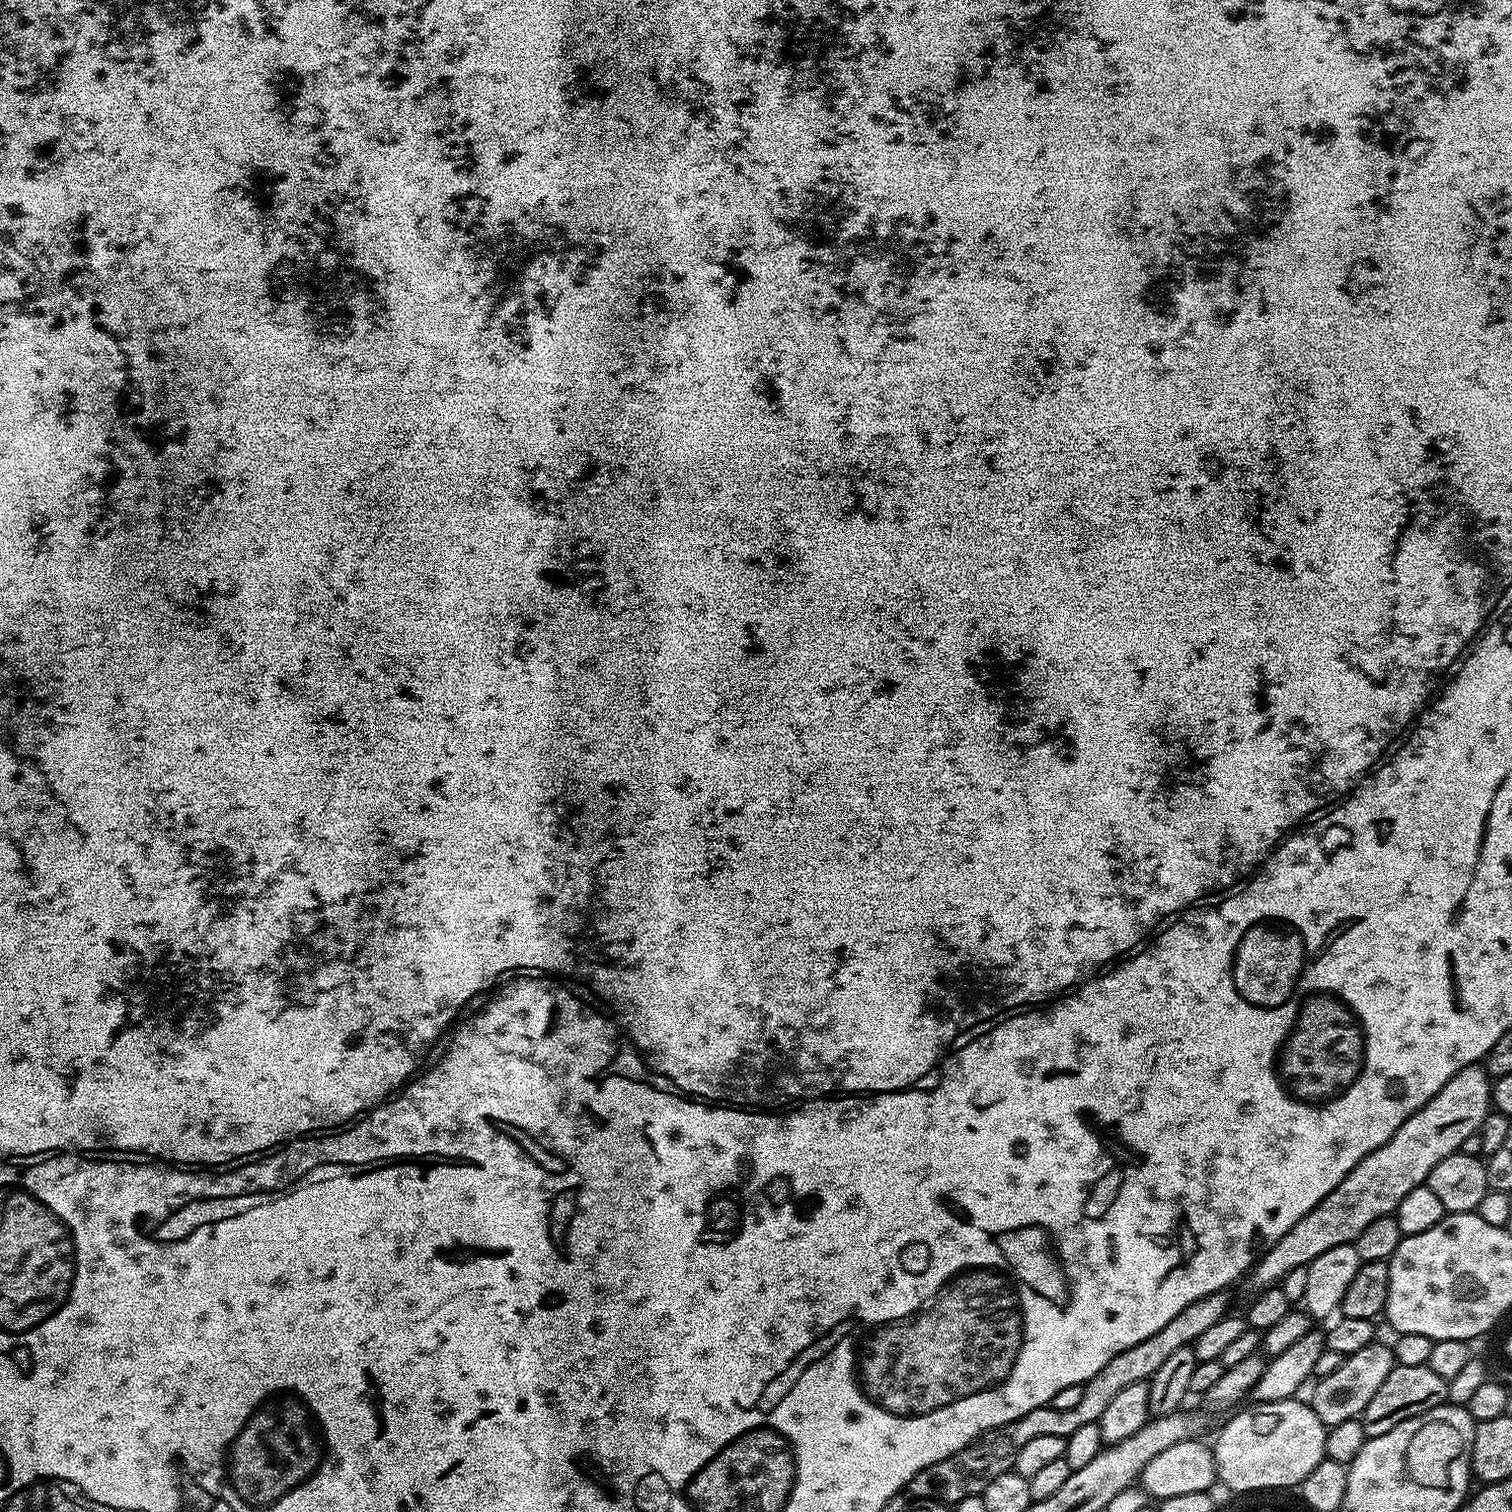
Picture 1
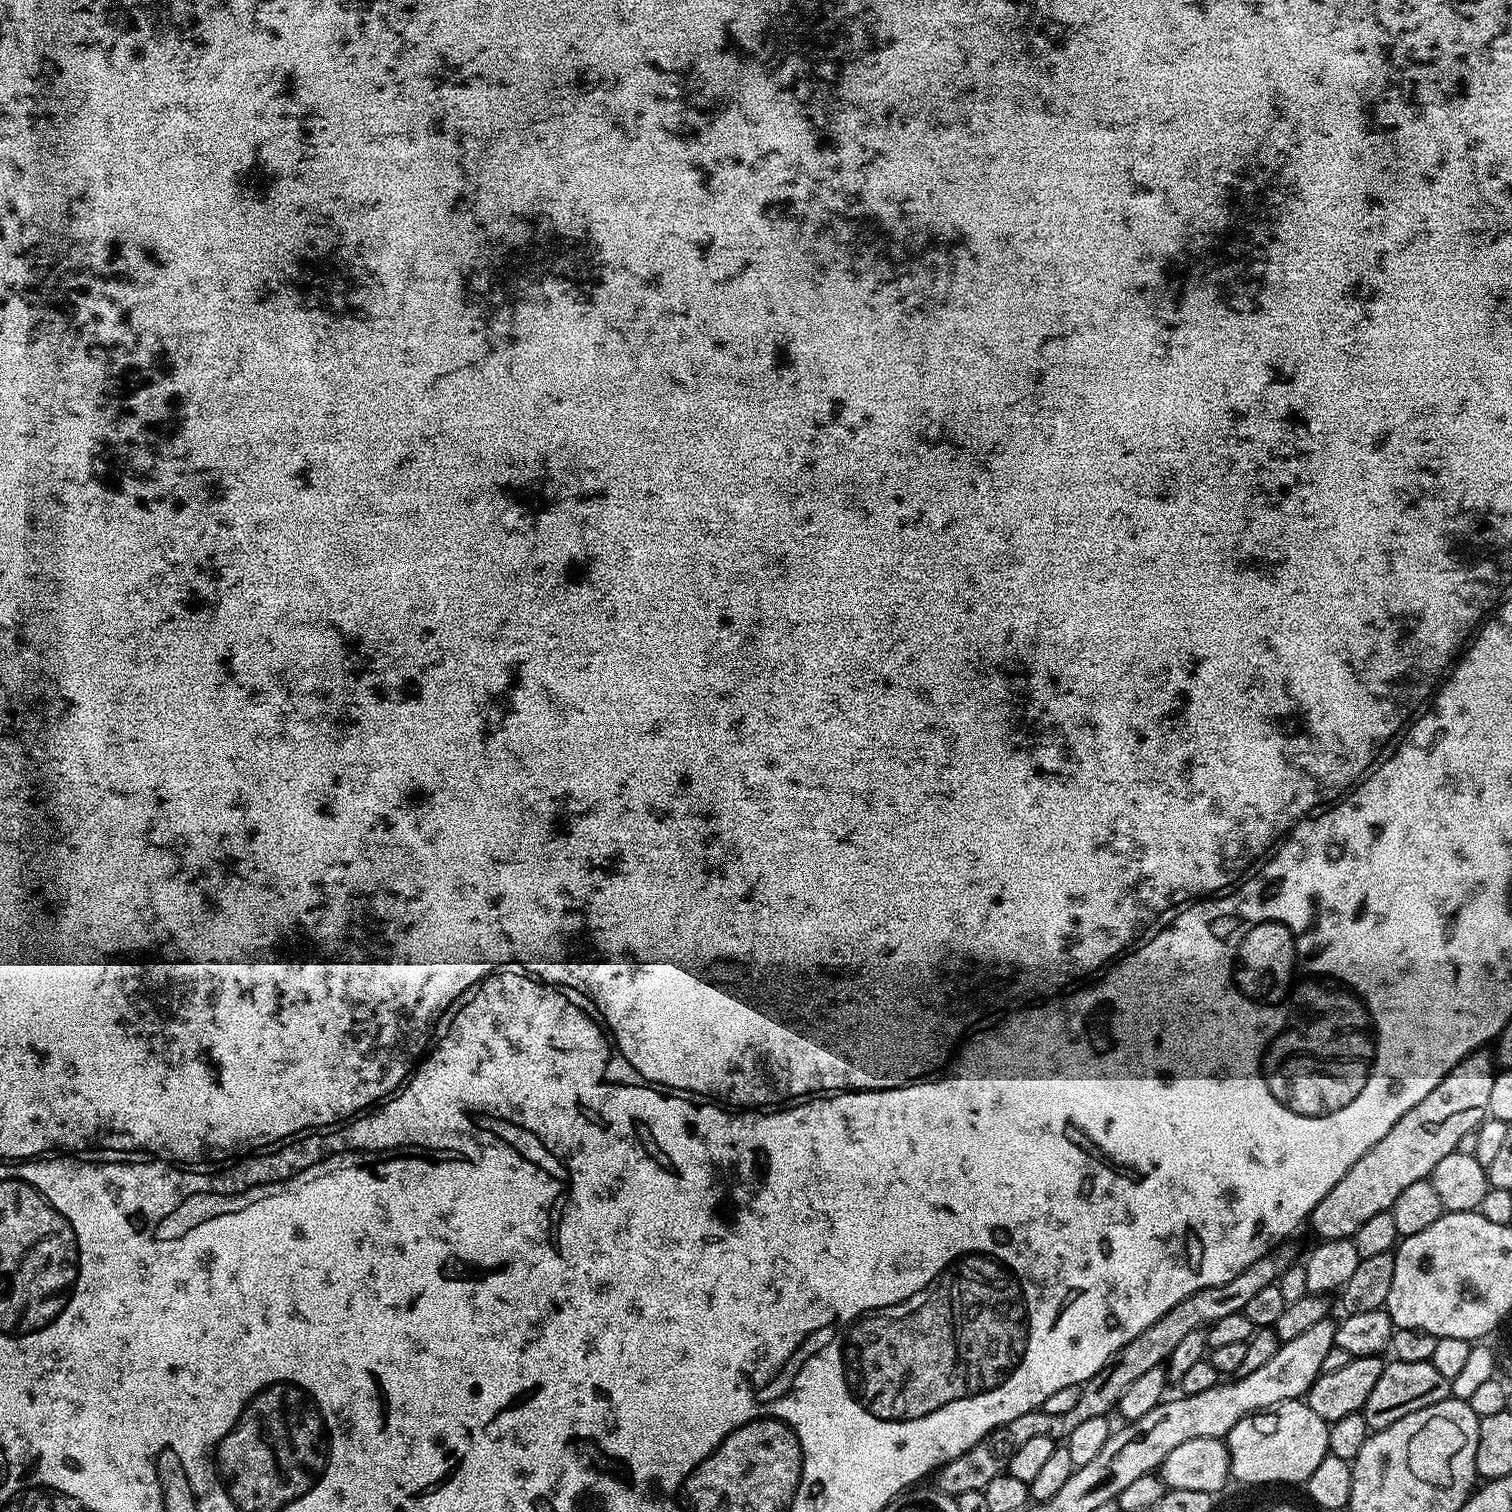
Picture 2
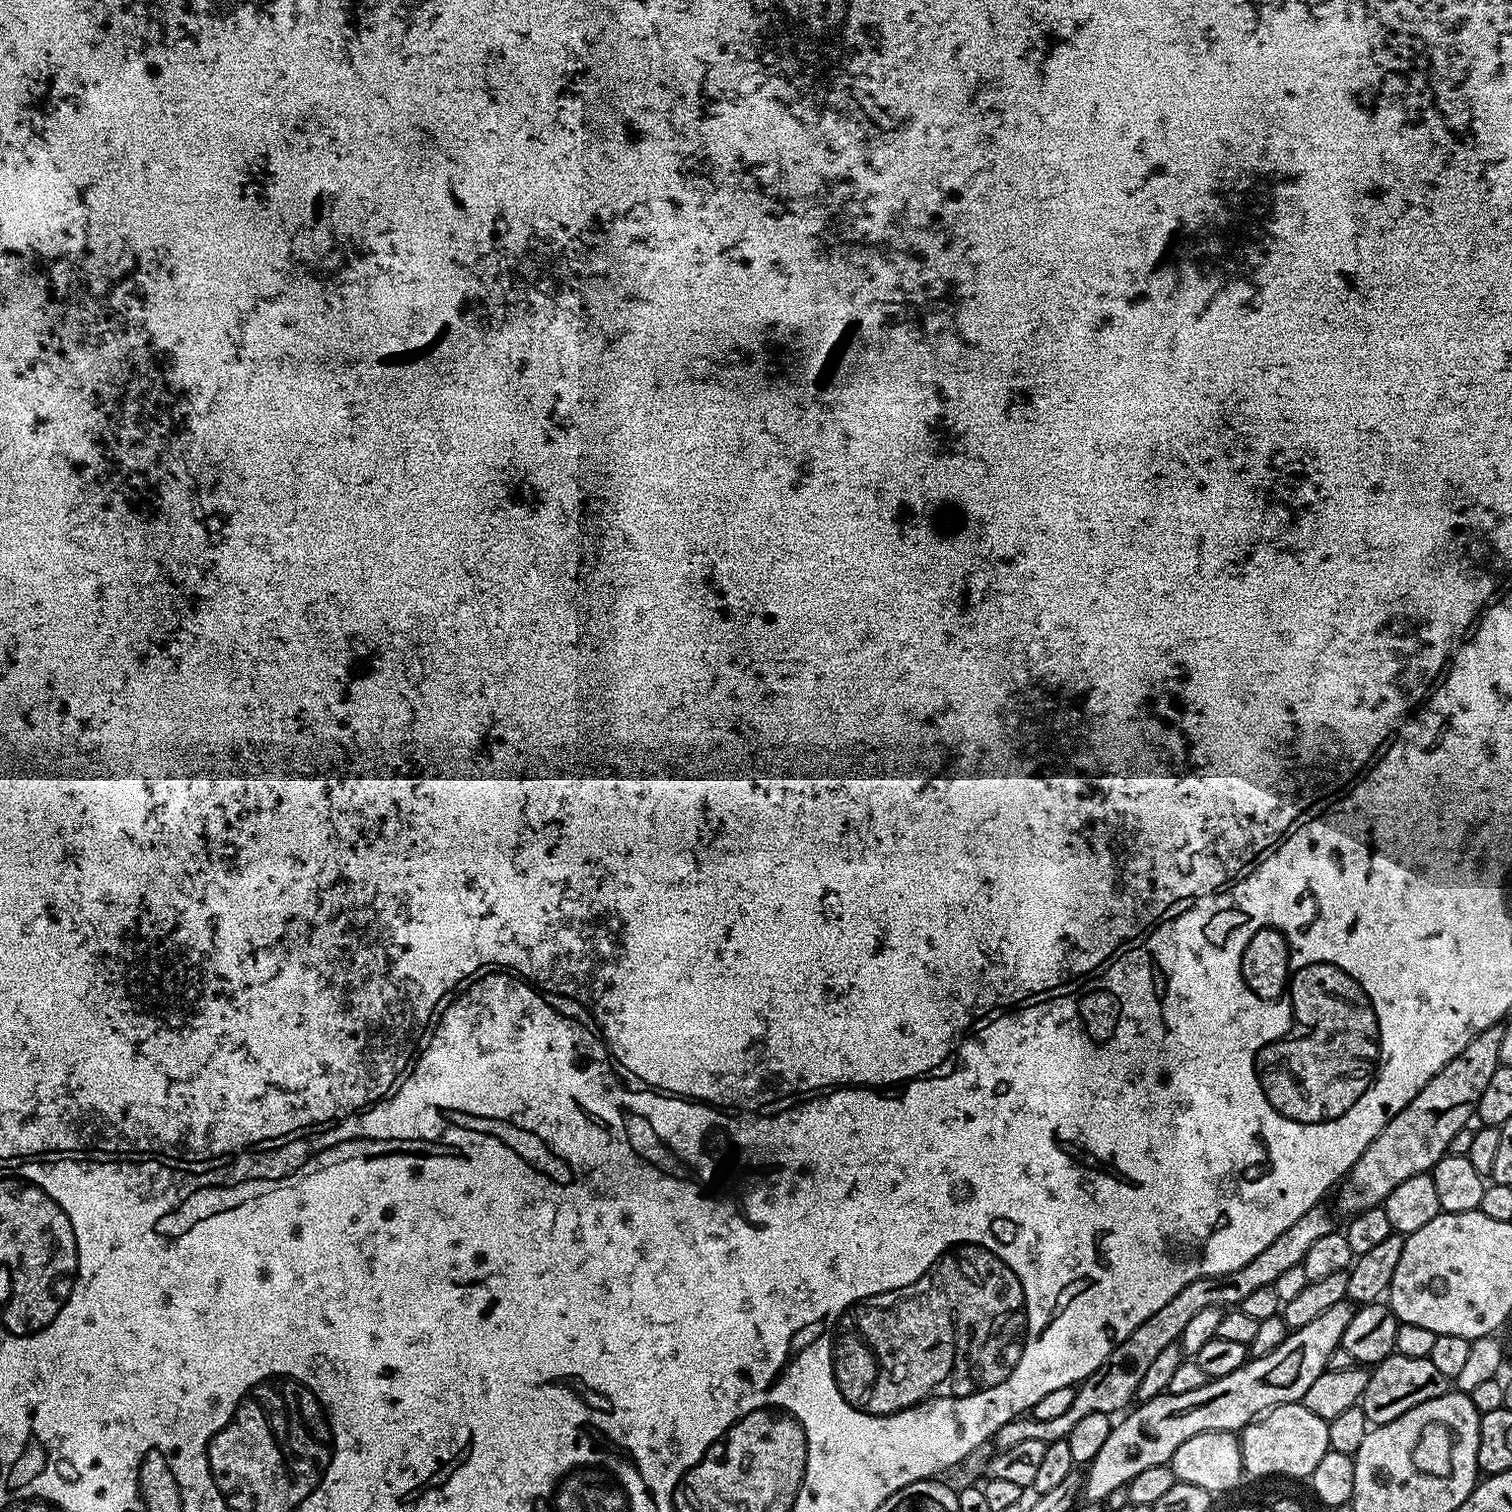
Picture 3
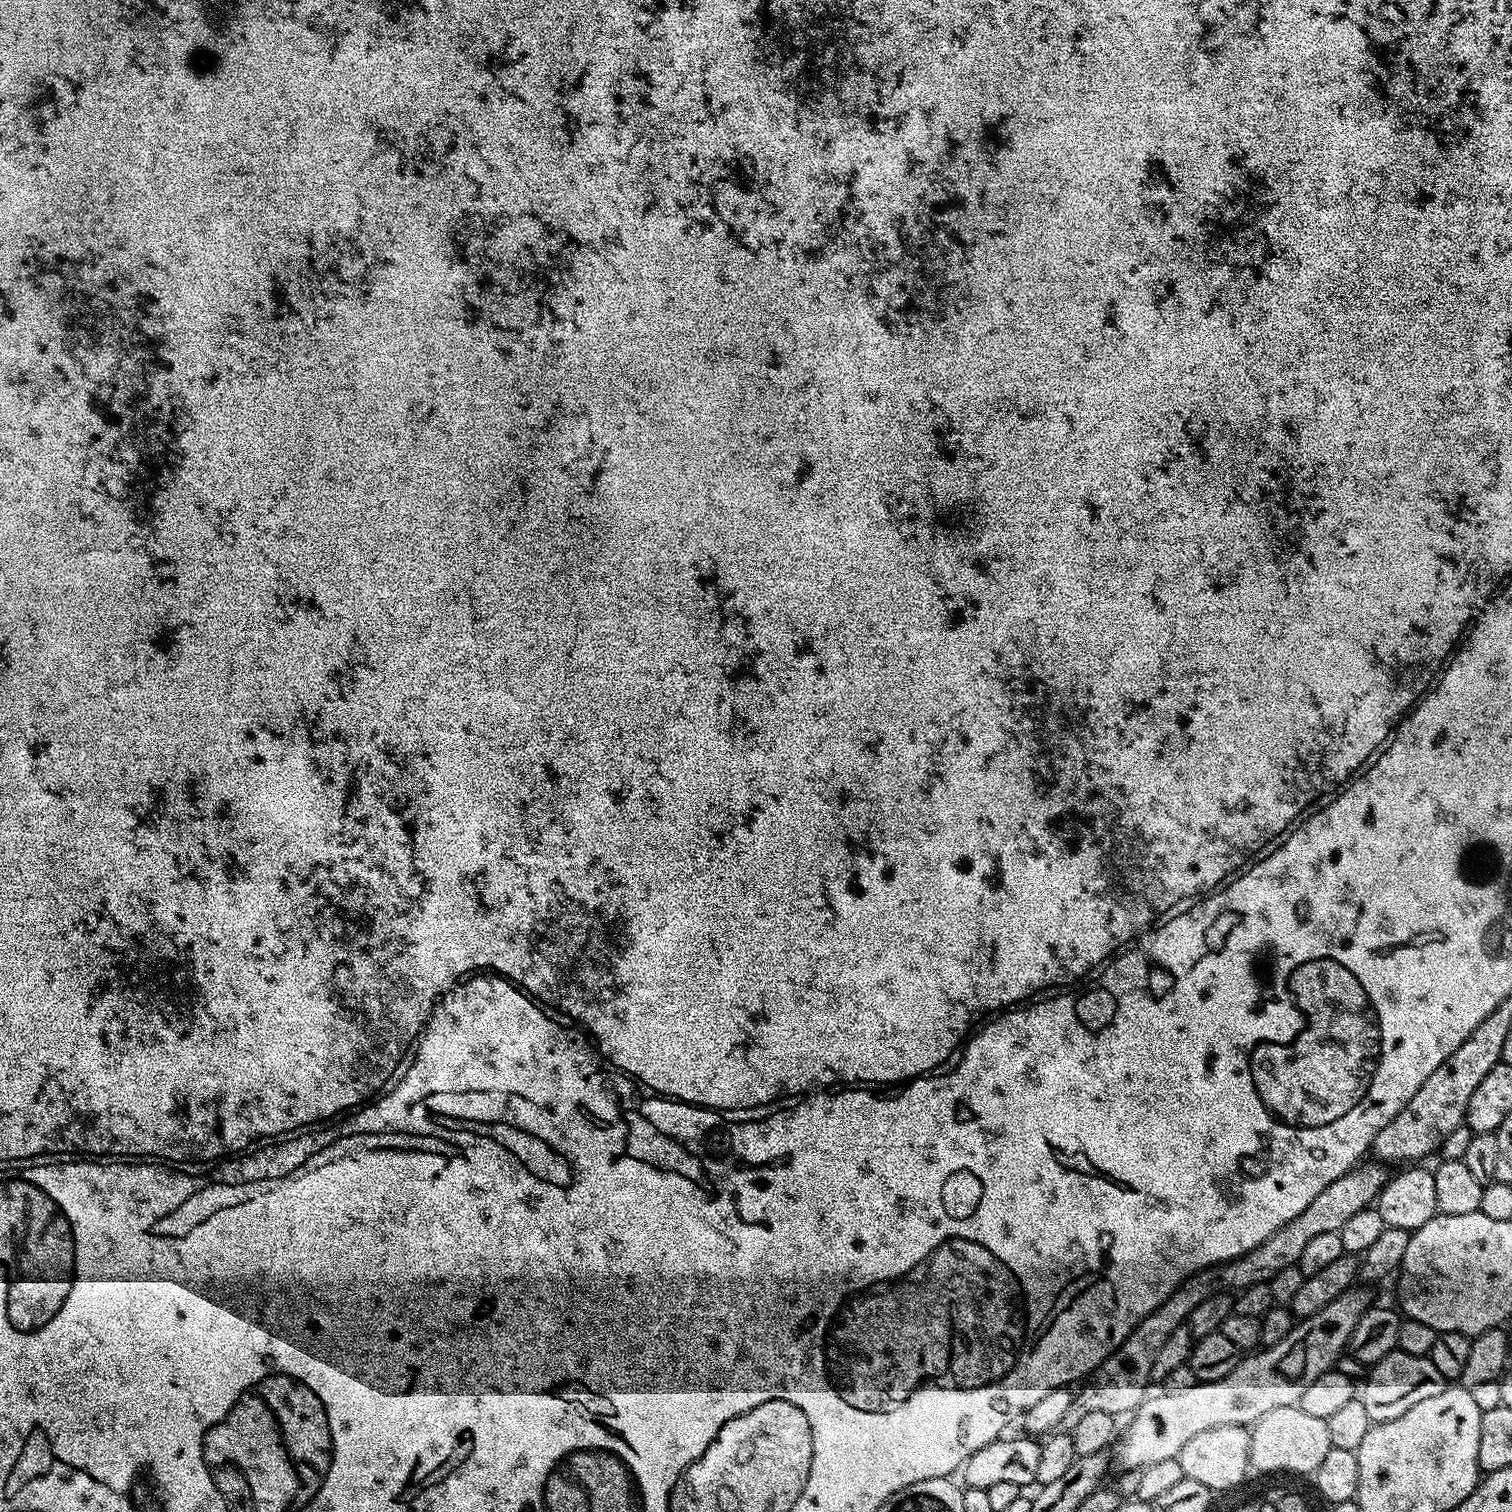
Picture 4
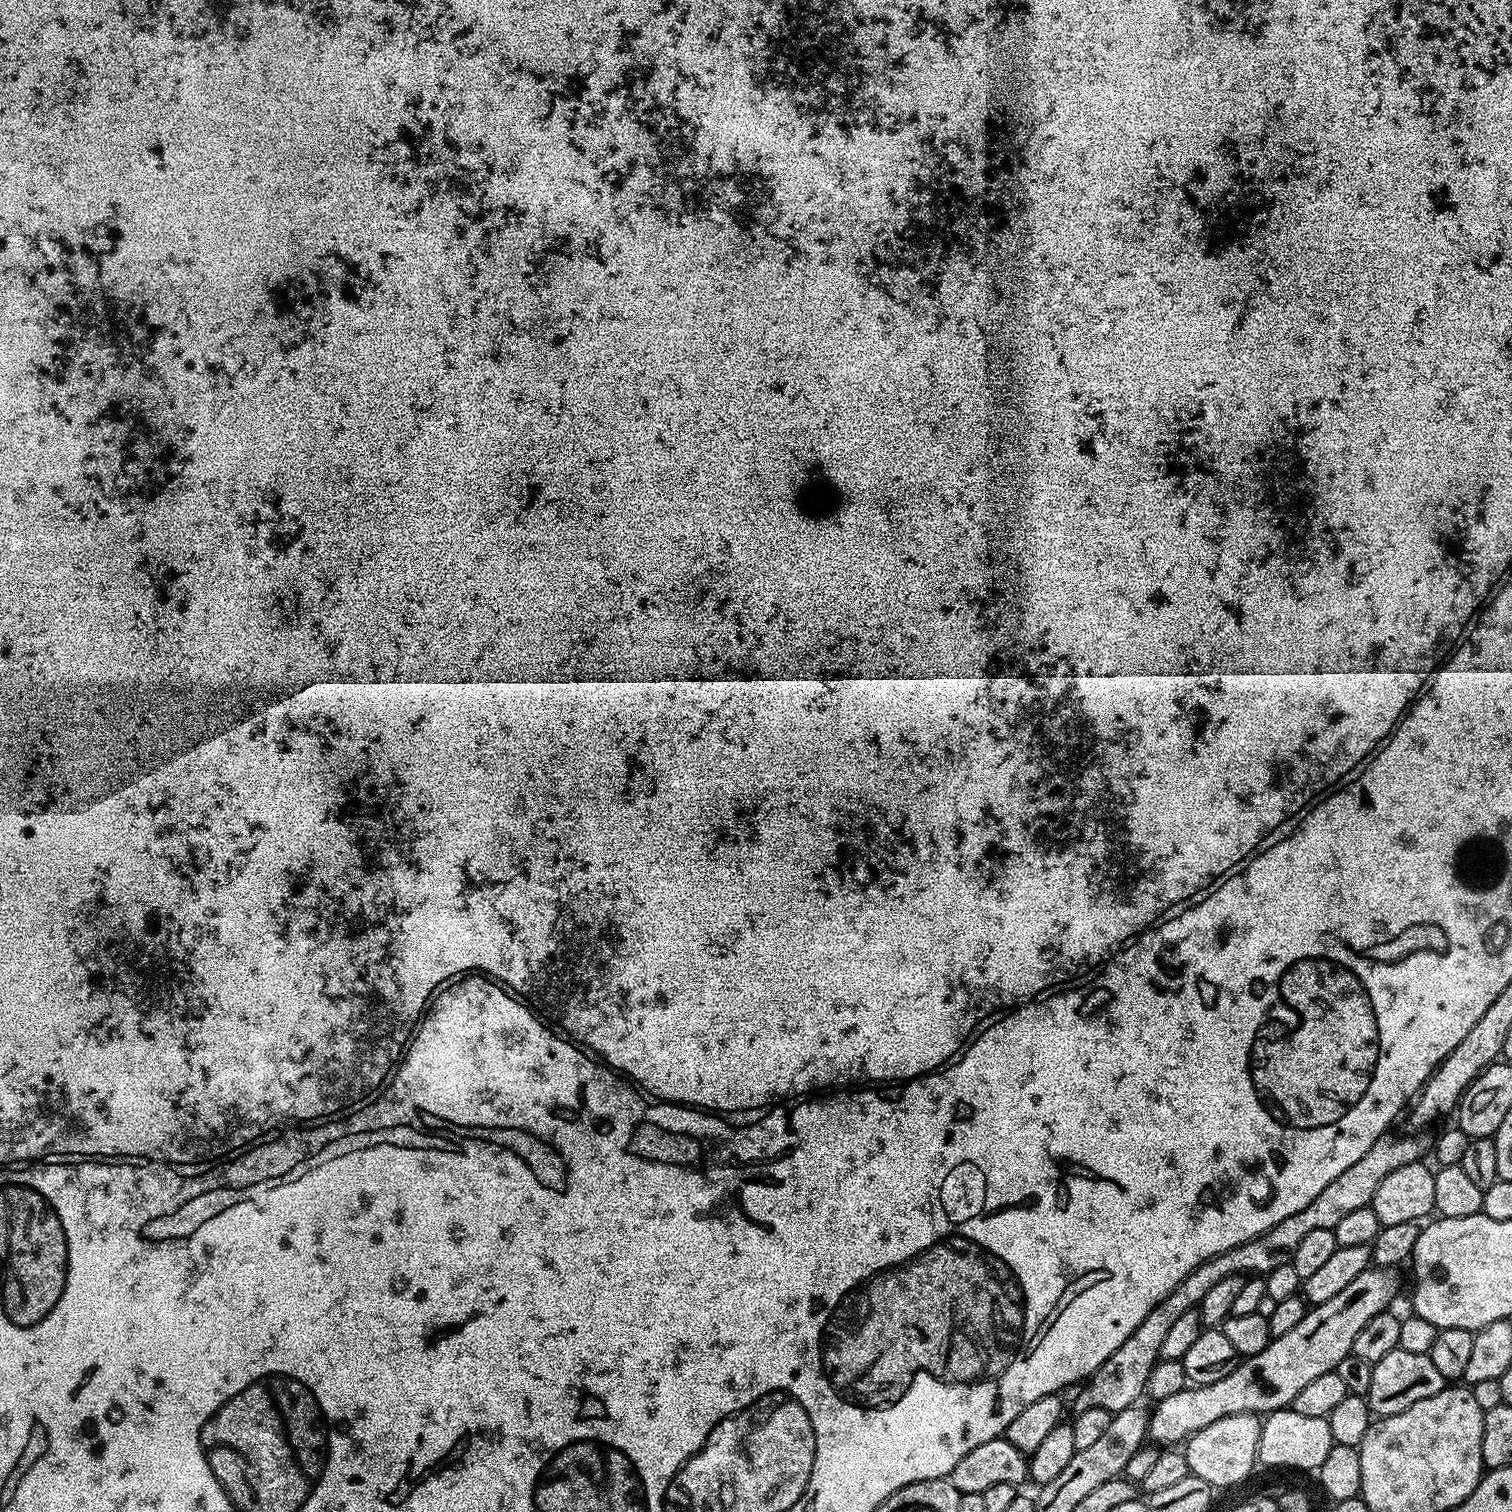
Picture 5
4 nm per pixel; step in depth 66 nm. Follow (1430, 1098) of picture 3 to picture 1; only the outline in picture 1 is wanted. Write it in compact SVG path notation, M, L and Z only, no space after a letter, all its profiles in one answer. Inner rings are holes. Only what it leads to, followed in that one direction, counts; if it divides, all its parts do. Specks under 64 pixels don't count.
M1479 1063L1458 1070L1458 1074L1454 1074L1454 1078L1450 1078L1450 1082L1446 1082L1446 1086L1442 1086L1442 1090L1438 1090L1438 1094L1434 1094L1430 1102L1426 1102L1418 1111L1410 1114L1410 1118L1406 1118L1406 1122L1398 1126L1396 1133L1386 1143L1357 1162L1346 1174L1346 1178L1342 1178L1342 1182L1338 1182L1338 1186L1330 1190L1330 1194L1326 1194L1326 1198L1322 1198L1322 1202L1318 1202L1314 1210L1310 1210L1310 1214L1306 1214L1297 1224L1290 1226L1290 1230L1286 1230L1286 1234L1282 1234L1282 1238L1278 1238L1278 1242L1274 1242L1257 1259L1250 1269L1253 1289L1263 1290L1279 1285L1284 1276L1290 1274L1290 1270L1307 1266L1314 1262L1314 1258L1318 1258L1318 1254L1326 1254L1326 1250L1333 1246L1353 1243L1358 1234L1362 1234L1362 1230L1370 1226L1370 1222L1393 1215L1402 1198L1406 1198L1410 1190L1421 1187L1427 1181L1430 1170L1434 1170L1434 1166L1438 1166L1442 1158L1458 1152L1466 1138L1479 1133L1482 1122L1487 1118L1491 1108L1492 1080L1489 1073Z

